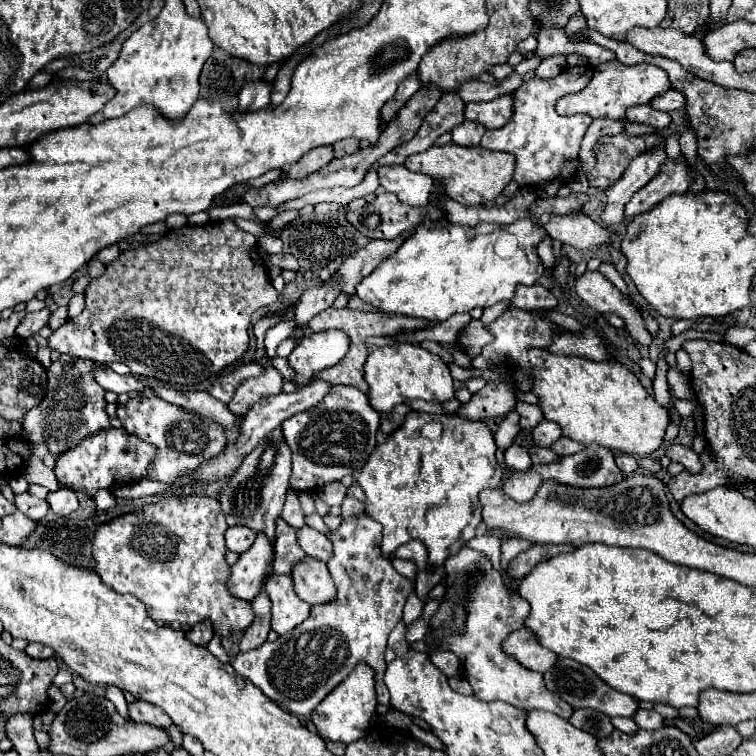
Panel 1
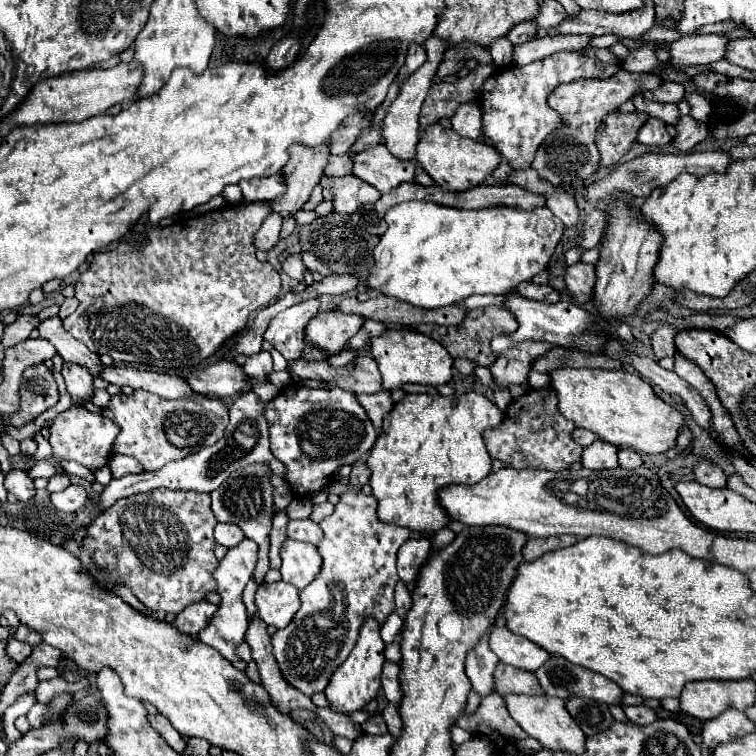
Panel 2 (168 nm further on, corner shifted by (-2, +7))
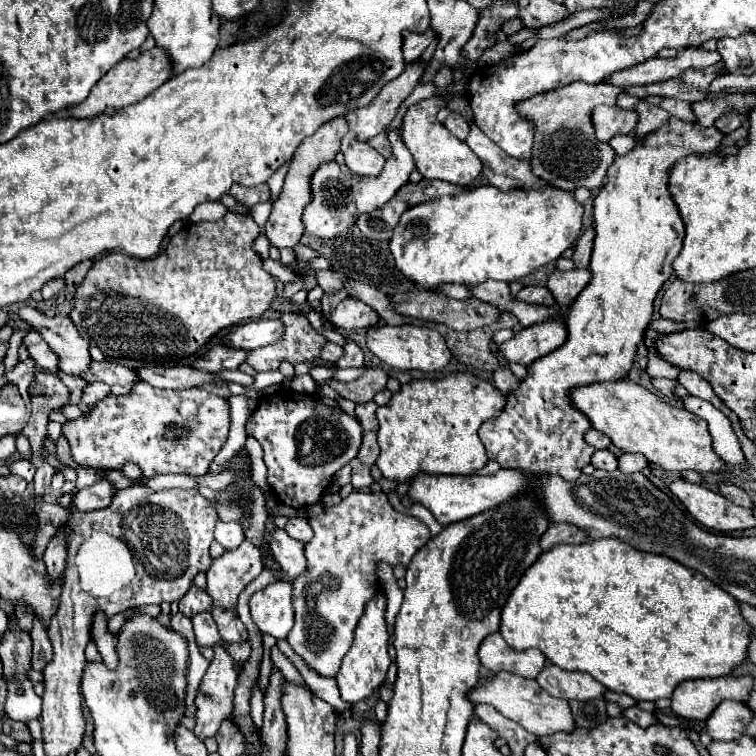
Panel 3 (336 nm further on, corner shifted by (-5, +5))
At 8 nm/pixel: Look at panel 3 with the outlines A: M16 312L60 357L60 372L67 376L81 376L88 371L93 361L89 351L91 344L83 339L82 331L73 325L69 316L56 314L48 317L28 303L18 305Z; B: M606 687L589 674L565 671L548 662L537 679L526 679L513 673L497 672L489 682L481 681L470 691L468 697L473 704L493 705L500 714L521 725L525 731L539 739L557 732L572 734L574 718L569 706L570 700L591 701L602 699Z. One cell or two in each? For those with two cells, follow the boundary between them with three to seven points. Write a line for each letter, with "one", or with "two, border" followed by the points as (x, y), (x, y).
A: one
B: two, border (535, 679), (547, 692), (553, 696), (564, 698), (568, 702)

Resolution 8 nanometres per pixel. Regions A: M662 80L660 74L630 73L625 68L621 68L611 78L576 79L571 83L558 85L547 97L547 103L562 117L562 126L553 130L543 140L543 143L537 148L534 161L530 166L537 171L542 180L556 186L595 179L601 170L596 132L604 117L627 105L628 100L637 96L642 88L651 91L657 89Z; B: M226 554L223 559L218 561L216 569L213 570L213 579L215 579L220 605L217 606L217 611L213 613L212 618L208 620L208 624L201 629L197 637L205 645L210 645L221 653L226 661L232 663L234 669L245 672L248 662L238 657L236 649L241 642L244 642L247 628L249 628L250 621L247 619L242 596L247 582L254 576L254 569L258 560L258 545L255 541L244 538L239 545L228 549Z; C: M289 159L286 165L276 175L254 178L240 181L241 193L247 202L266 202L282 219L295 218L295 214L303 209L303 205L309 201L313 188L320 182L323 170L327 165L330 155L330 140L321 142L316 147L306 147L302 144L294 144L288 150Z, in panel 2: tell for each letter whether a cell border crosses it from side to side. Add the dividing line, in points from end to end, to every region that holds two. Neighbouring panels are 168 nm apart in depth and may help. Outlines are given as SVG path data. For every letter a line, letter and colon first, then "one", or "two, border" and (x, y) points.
A: one
B: one
C: two, border (281, 172), (285, 190), (279, 196), (266, 202)

